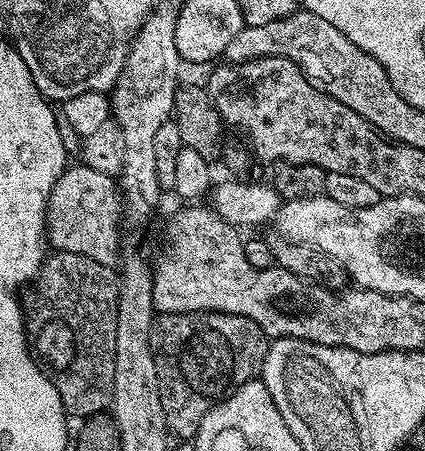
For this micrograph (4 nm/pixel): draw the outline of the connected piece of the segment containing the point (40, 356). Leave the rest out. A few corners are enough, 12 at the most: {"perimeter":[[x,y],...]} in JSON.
{"perimeter":[[51,251],[25,293],[71,417],[113,405],[119,273]]}

